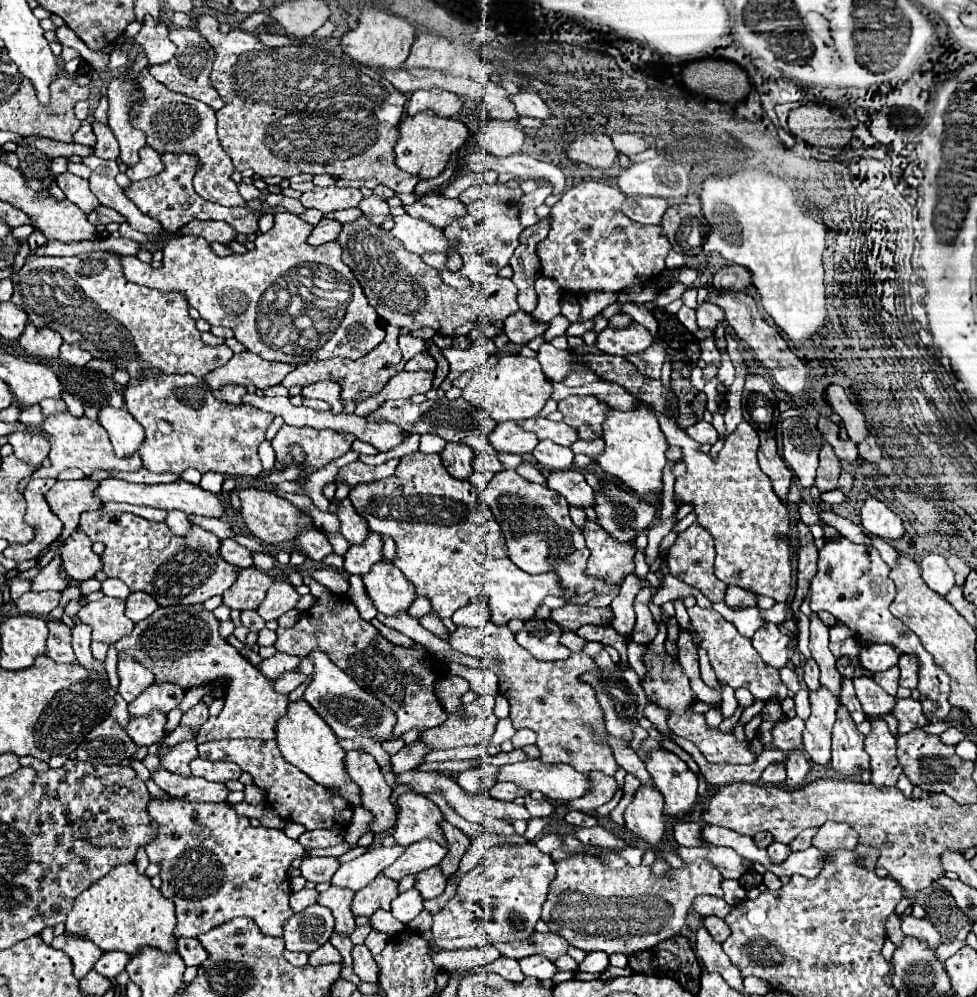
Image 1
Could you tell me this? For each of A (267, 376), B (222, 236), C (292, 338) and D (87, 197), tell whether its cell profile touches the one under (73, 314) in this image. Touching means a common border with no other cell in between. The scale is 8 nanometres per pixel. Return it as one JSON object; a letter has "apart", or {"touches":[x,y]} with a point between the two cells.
{"A":{"touches":[220,365]},"B":"apart","C":{"touches":[152,287]},"D":"apart"}

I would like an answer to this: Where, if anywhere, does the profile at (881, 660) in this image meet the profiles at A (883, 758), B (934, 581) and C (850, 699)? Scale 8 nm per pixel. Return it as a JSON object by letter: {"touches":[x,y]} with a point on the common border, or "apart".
{"A":"apart","B":"apart","C":"apart"}

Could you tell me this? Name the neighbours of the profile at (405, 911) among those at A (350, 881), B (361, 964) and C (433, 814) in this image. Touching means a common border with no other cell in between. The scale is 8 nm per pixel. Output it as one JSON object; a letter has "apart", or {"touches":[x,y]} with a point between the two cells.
{"A":"apart","B":"apart","C":"apart"}

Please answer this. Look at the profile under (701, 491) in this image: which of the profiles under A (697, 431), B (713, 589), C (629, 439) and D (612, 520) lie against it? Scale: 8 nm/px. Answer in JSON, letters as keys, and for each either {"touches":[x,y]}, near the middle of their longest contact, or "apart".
{"A":{"touches":[692,438]},"B":{"touches":[715,552]},"C":{"touches":[659,425]},"D":"apart"}

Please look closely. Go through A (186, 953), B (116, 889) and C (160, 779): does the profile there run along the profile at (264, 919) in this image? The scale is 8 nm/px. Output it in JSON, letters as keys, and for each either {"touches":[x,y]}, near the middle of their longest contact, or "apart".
{"A":{"touches":[186,936]},"B":{"touches":[175,911]},"C":{"touches":[198,802]}}

